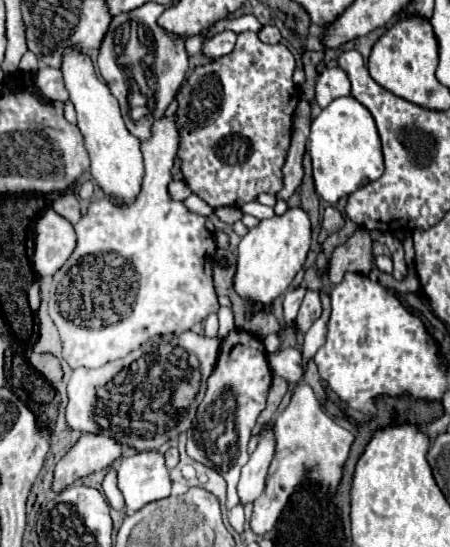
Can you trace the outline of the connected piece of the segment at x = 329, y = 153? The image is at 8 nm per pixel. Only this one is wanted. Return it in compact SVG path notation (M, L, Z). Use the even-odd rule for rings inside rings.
M353 96L333 100L319 112L319 116L315 116L307 148L313 162L315 190L329 204L335 204L339 198L353 194L357 188L377 180L383 174L381 142L375 120L371 112Z

